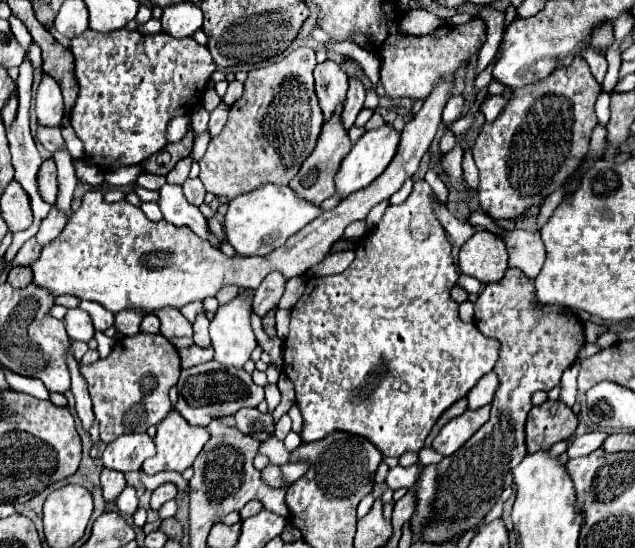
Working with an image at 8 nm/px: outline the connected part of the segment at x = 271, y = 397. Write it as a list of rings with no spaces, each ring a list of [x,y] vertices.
[[[266,385],[264,389],[266,389],[266,402],[268,410],[269,412],[273,412],[274,407],[276,407],[276,405],[278,405],[281,401],[281,393],[278,391],[278,387],[276,387],[276,385]]]

